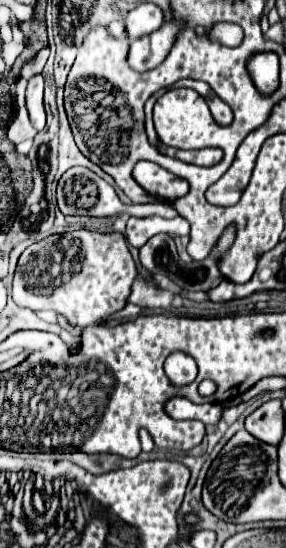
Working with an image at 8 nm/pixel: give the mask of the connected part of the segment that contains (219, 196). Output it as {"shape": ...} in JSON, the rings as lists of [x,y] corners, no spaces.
{"shape":[[[242,145],[242,153],[244,157],[240,157],[240,165],[236,165],[236,161],[230,165],[230,169],[226,171],[226,175],[222,175],[214,185],[210,185],[208,191],[208,201],[212,205],[220,205],[220,207],[228,207],[238,203],[242,191],[246,189],[252,169],[254,169],[254,161],[258,157],[262,145]]]}

